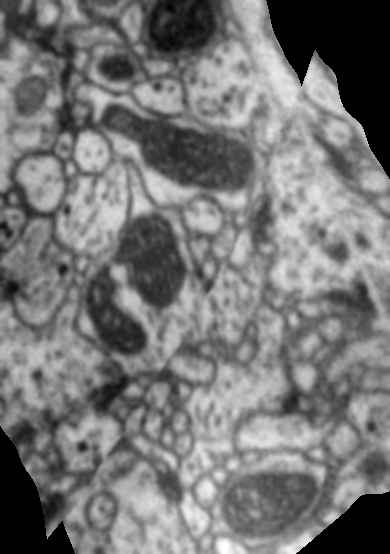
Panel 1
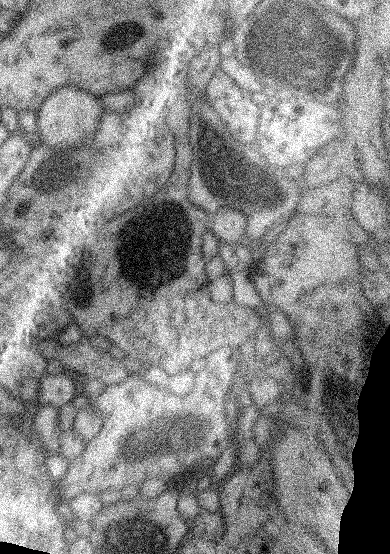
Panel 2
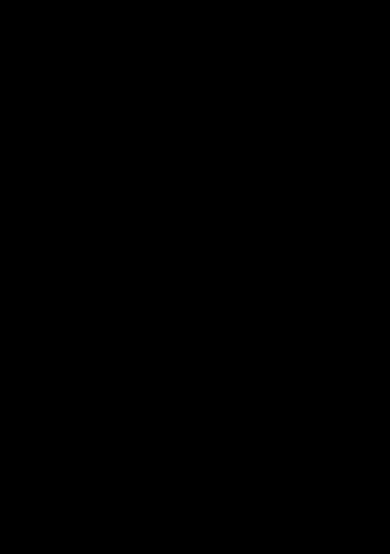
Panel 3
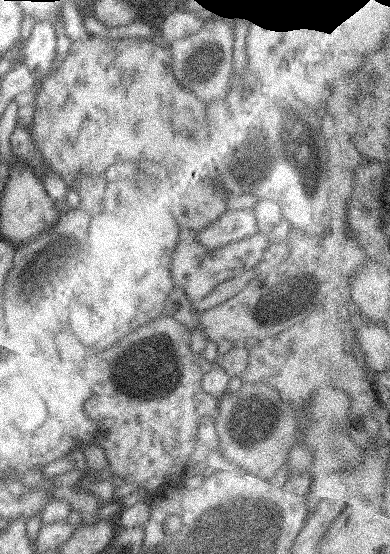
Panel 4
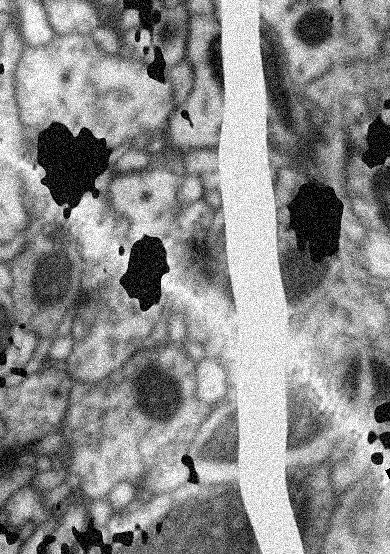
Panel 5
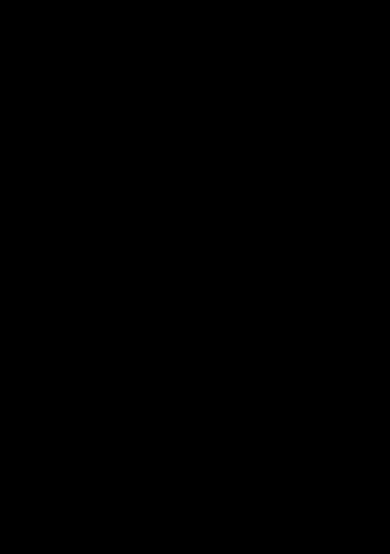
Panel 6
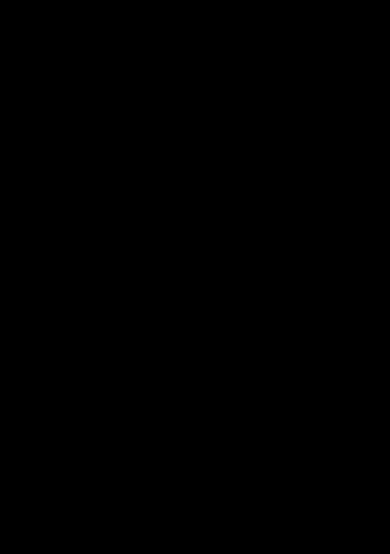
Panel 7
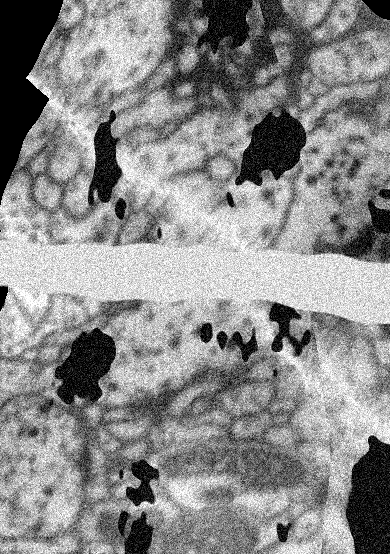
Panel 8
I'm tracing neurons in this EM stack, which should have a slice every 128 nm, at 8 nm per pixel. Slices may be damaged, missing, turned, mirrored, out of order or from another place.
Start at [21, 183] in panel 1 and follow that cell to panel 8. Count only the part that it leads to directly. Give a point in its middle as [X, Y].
[120, 39]

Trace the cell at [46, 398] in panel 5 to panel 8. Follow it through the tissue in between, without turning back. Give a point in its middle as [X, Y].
[10, 378]

